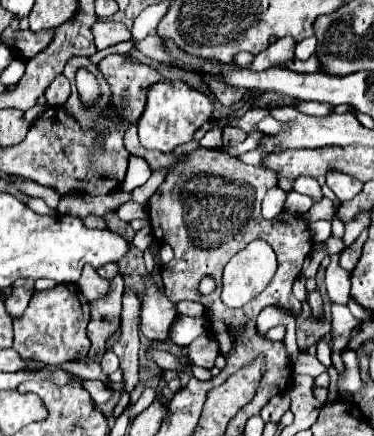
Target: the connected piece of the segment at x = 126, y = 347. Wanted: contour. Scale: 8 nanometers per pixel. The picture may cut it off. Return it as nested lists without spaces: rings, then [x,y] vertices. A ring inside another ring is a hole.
[[[125,293],[123,295],[123,311],[121,311],[121,337],[115,341],[111,351],[119,357],[121,369],[125,373],[123,385],[125,391],[133,391],[135,385],[139,383],[137,379],[137,353],[139,353],[139,297],[135,293]]]

